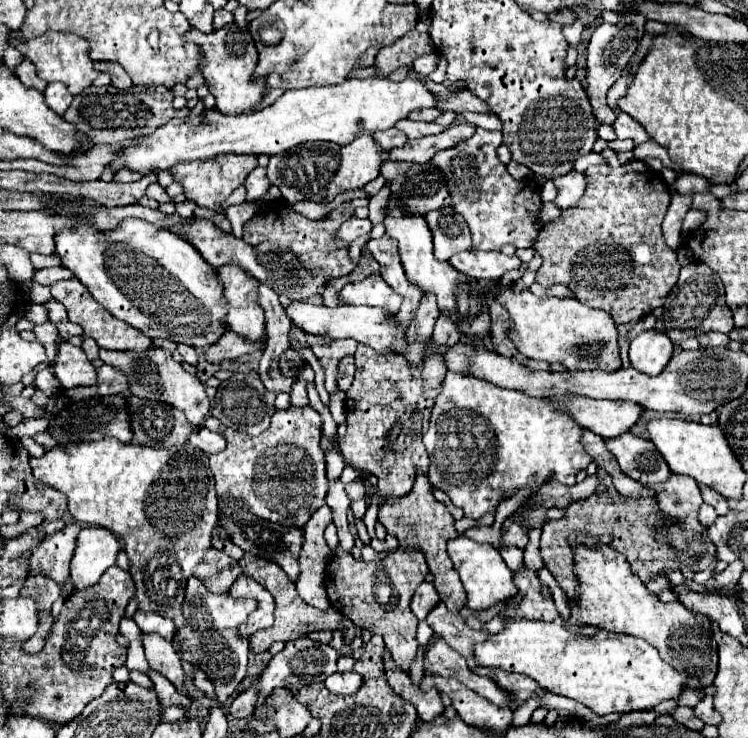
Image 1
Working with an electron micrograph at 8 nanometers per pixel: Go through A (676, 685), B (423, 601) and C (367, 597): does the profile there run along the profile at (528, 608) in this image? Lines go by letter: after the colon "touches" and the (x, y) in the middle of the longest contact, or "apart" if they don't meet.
A: touches (535, 620)
B: apart
C: apart

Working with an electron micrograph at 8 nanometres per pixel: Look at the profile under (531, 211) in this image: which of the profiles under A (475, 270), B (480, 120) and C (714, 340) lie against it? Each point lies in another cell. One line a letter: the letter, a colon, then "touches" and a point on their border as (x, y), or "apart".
A: touches (485, 250)
B: touches (487, 130)
C: apart

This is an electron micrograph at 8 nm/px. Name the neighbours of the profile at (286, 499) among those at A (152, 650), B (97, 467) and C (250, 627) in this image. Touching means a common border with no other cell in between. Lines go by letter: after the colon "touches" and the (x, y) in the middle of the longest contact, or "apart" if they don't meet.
A: apart
B: touches (213, 476)
C: apart

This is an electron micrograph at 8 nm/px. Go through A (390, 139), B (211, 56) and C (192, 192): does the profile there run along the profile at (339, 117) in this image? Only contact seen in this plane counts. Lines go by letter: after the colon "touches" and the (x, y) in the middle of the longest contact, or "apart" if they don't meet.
A: touches (382, 130)
B: touches (232, 114)
C: touches (214, 156)

